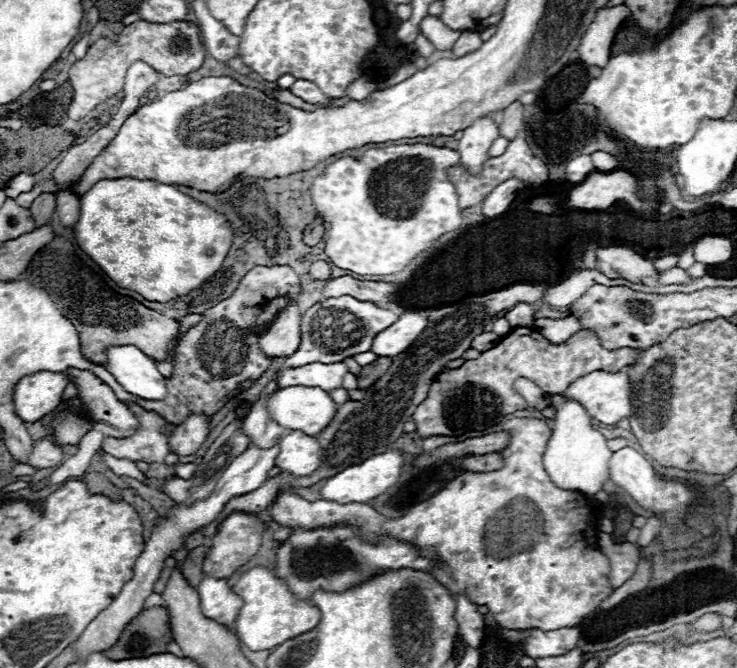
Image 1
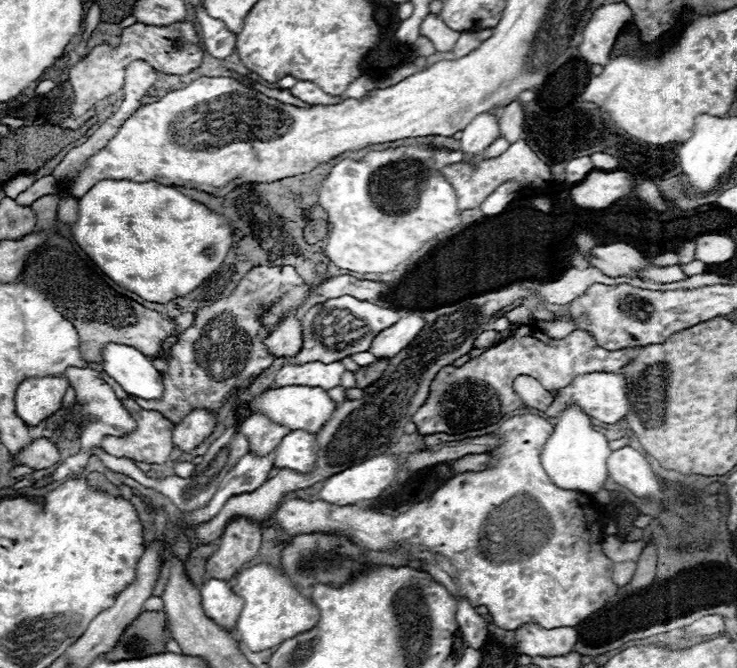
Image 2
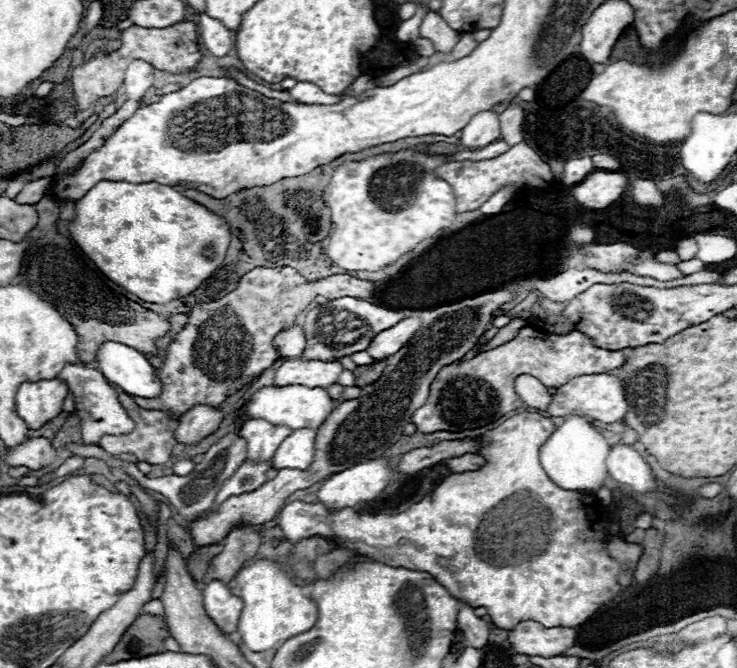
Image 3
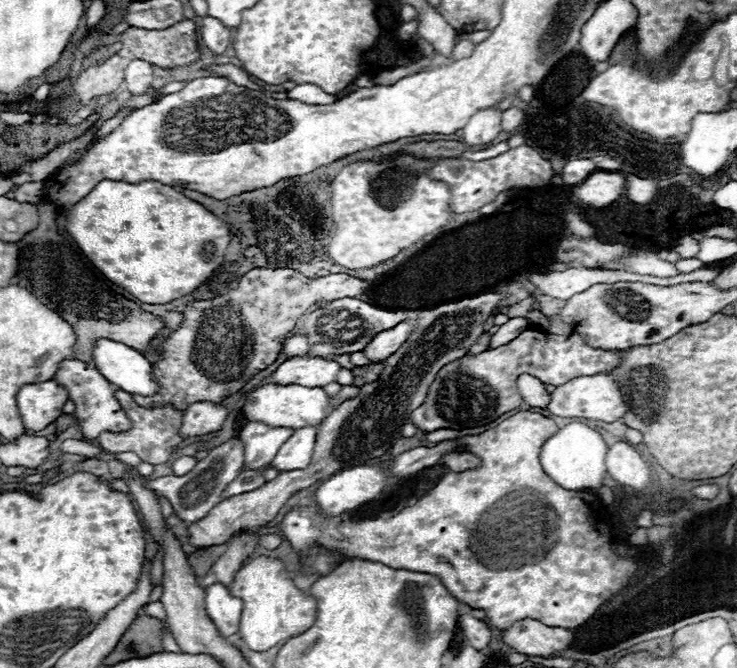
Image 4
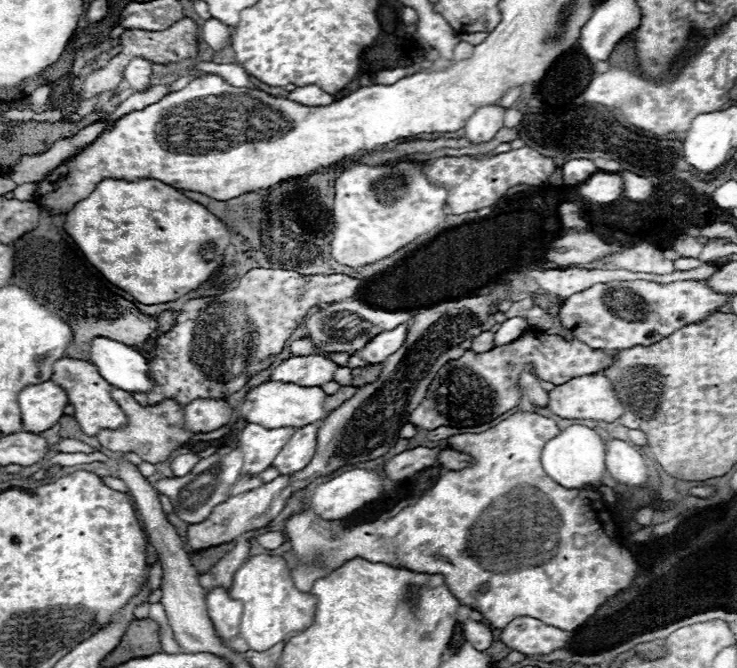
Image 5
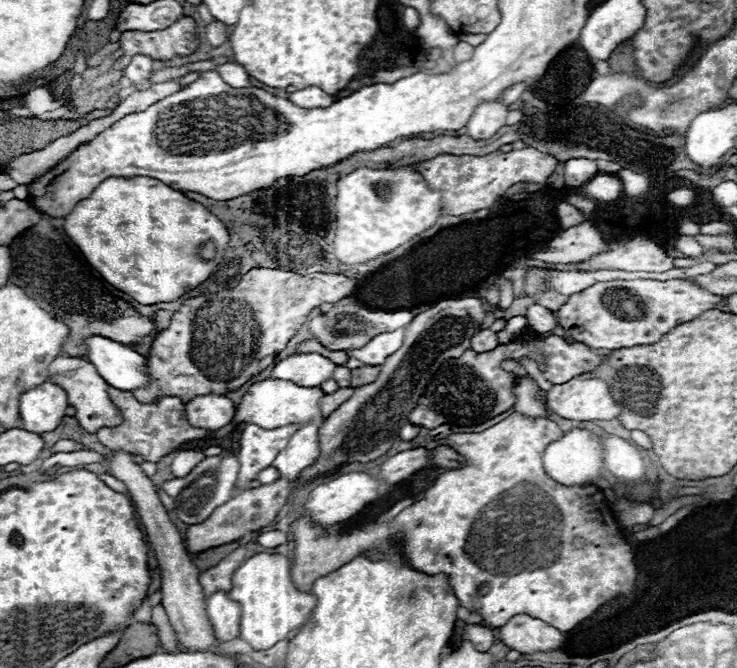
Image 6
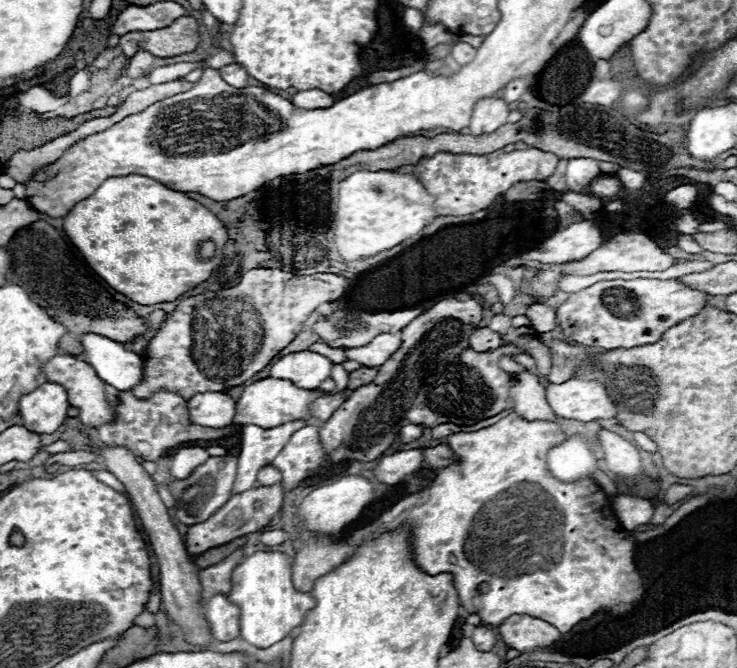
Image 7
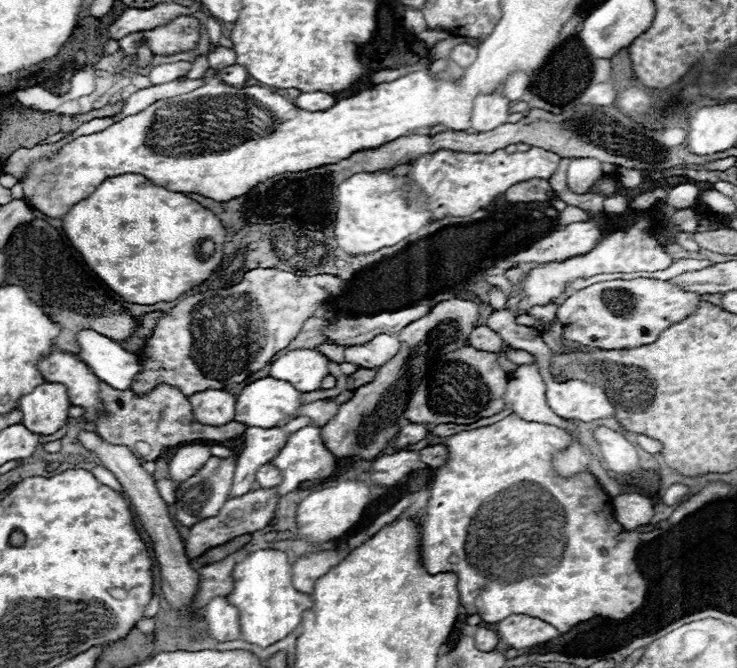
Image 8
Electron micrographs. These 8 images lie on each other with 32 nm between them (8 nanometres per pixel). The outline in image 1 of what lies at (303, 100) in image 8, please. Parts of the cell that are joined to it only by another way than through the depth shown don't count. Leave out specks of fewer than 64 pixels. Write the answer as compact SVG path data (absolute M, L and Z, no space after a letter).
M296 80L290 92L310 104L328 104L328 96L322 94L322 90L314 82L308 82L308 80Z

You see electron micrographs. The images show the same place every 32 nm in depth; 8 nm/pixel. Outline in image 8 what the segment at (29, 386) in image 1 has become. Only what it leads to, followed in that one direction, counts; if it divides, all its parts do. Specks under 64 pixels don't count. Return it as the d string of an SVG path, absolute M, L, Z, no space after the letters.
M44 382L30 394L24 394L18 402L22 410L22 424L34 434L54 434L68 420L68 408L72 406L62 384Z

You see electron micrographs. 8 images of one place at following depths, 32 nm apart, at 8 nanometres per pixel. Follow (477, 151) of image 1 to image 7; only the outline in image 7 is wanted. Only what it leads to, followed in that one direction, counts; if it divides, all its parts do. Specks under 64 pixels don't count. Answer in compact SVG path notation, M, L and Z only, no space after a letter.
M494 96L494 98L480 98L474 106L472 118L470 118L470 134L480 136L494 132L496 128L506 124L510 106L504 102L504 98Z

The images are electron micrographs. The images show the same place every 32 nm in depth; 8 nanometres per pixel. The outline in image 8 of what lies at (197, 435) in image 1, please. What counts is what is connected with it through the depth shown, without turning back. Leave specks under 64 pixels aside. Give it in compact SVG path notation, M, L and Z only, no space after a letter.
M202 390L190 396L196 420L212 426L226 424L234 418L236 396L228 390Z

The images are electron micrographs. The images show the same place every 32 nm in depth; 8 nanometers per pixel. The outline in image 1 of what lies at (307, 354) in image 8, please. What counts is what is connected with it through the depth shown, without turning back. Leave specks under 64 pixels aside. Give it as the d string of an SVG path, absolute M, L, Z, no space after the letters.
M312 362L306 366L298 368L286 368L280 372L278 386L316 386L322 390L334 390L342 386L342 378L348 372L344 362L332 362L332 364L322 364L322 362Z

